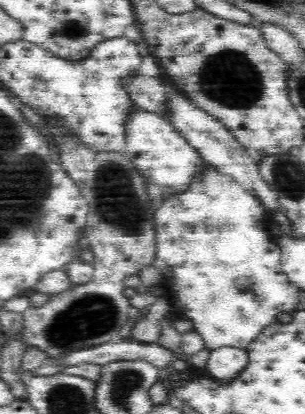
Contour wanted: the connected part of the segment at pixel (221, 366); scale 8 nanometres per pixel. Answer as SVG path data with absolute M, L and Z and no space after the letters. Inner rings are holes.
M222 346L222 348L216 348L209 352L205 368L212 376L217 377L217 380L229 383L231 377L238 376L238 372L242 372L247 361L248 355L245 349Z

